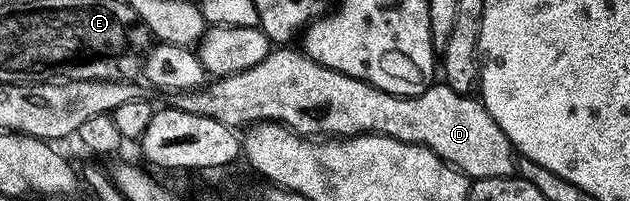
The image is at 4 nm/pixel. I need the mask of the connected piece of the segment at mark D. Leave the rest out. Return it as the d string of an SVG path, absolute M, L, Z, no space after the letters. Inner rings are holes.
M292 47L277 48L269 57L262 59L258 67L250 67L250 71L221 77L213 80L213 85L208 83L199 89L181 93L175 98L175 108L190 115L209 117L237 131L261 123L275 123L309 139L379 135L411 145L425 145L443 161L460 170L465 177L476 181L502 179L517 172L518 154L512 140L502 131L502 127L498 127L496 120L475 96L463 97L455 93L449 85L436 83L420 97L395 97L381 89L375 89L373 85L367 85L364 81L350 79L350 75L330 71L330 67L322 67L304 52L296 50L295 53L294 50Z

